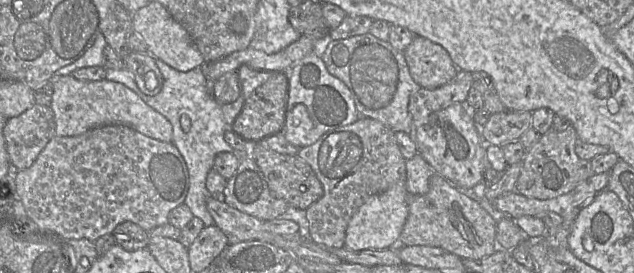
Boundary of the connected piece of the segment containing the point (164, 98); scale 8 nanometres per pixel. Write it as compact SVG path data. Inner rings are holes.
M154 57L154 62L160 70L164 83L161 91L149 96L144 94L137 86L134 75L126 67L119 70L106 70L106 80L124 84L134 91L147 105L166 117L173 127L172 144L176 146L183 157L189 175L189 188L184 204L190 209L193 216L199 218L204 227L214 225L214 220L207 210L207 200L210 194L206 188L206 178L213 167L215 157L222 152L231 152L238 158L247 152L232 149L224 139L225 132L230 129L225 123L222 105L216 101L211 93L202 68L197 67L187 72L178 71L162 60ZM186 115L190 119L189 132L182 129L180 119Z

